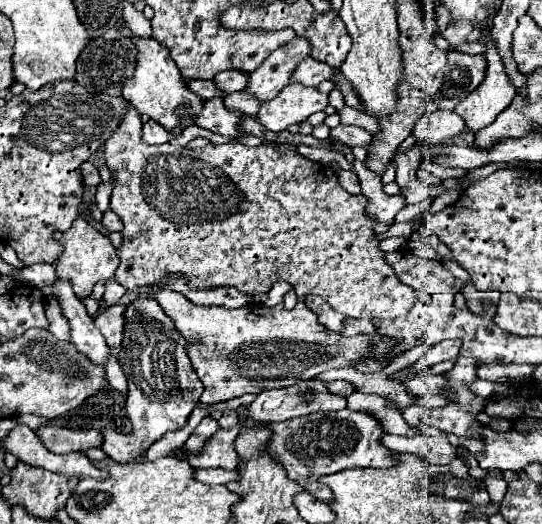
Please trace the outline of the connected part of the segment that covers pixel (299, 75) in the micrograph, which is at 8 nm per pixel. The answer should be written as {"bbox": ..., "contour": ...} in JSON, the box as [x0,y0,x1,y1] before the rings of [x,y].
{"bbox":[290,57,334,87],"contour":[[[306,57],[306,59],[302,59],[302,63],[296,65],[290,81],[300,83],[304,87],[316,87],[318,83],[330,79],[332,75],[334,75],[334,69],[330,65],[320,63],[316,59],[312,59],[312,57]]]}

